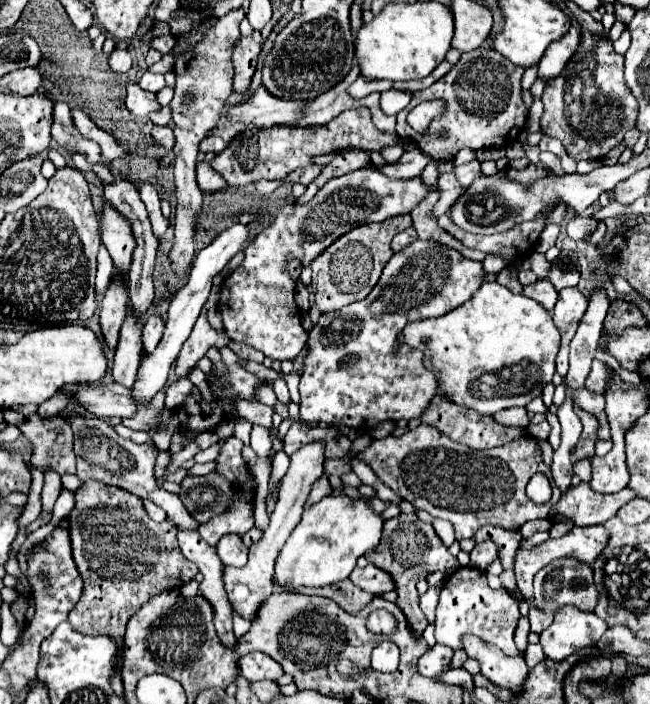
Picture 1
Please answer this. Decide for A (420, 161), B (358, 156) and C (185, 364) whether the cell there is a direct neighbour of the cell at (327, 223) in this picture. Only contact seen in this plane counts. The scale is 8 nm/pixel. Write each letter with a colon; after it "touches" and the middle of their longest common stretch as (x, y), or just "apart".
A: touches (397, 178)
B: touches (330, 178)
C: touches (218, 297)

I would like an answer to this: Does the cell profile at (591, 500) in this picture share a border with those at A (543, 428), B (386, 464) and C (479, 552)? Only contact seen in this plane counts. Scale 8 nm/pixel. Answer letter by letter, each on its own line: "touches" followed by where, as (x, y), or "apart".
A: apart
B: touches (557, 502)
C: apart

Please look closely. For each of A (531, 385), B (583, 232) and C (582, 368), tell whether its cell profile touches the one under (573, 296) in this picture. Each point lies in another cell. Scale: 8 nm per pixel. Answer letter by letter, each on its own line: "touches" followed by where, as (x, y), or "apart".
A: touches (559, 340)
B: apart
C: touches (573, 336)

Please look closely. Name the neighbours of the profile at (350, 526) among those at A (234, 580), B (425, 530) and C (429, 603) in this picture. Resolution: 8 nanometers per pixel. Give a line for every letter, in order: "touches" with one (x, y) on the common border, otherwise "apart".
A: touches (284, 542)
B: touches (379, 540)
C: apart

